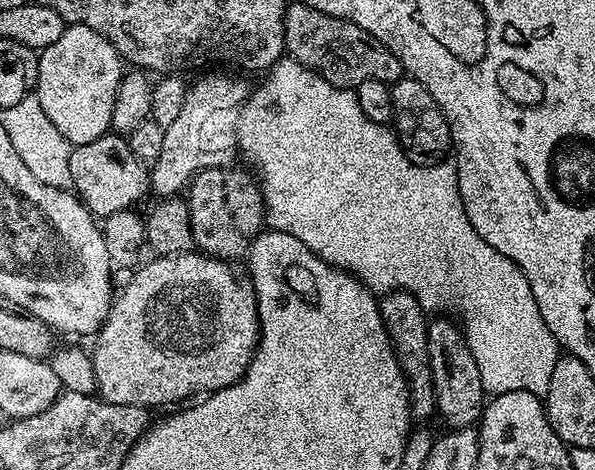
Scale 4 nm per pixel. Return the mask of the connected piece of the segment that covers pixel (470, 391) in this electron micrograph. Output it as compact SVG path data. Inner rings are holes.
M449 316L435 317L438 318L435 321L433 318L427 324L426 330L436 413L439 418L442 416L447 421L450 429L469 429L477 426L482 420L484 390L480 379L480 367L476 367L476 359L472 359L472 351L461 328Z

